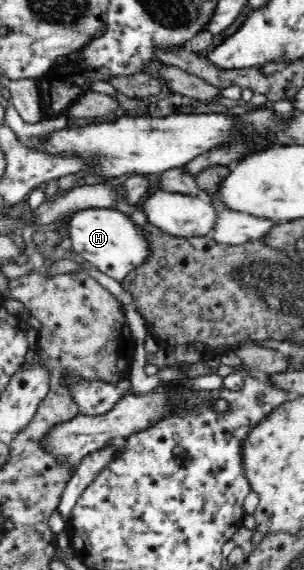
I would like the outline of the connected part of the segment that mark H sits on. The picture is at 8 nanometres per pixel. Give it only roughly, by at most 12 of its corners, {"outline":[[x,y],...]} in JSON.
{"outline":[[80,209],[70,247],[120,283],[150,255],[128,210]]}

